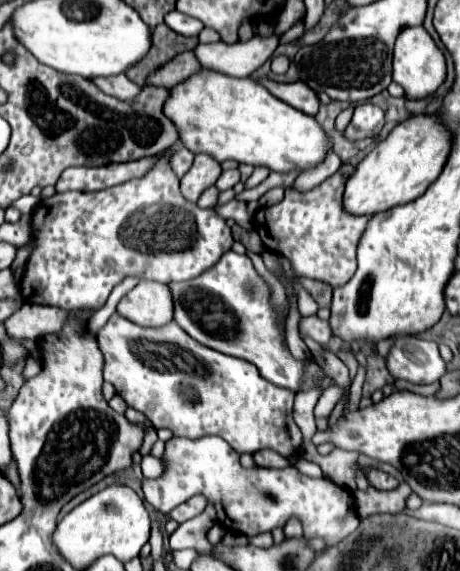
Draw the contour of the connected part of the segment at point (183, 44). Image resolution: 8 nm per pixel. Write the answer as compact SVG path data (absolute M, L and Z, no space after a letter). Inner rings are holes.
M159 24L151 32L151 52L147 52L147 56L143 60L139 60L139 64L135 64L135 68L129 68L125 72L125 76L129 80L135 80L135 84L139 84L143 88L145 78L153 70L157 70L159 66L169 62L175 54L185 52L185 50L193 50L197 44L199 44L199 40L195 36L187 38L187 36L173 32L169 26Z

